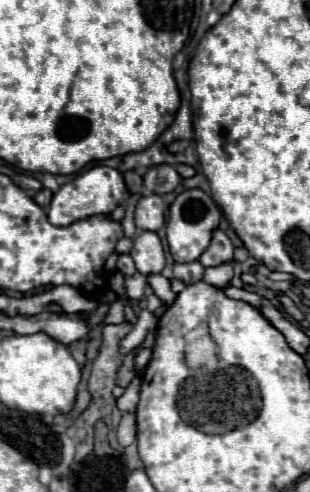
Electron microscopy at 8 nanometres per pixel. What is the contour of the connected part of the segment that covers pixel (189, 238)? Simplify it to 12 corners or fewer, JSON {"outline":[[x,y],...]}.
{"outline":[[185,189],[169,207],[175,263],[199,259],[221,211],[205,191]]}

